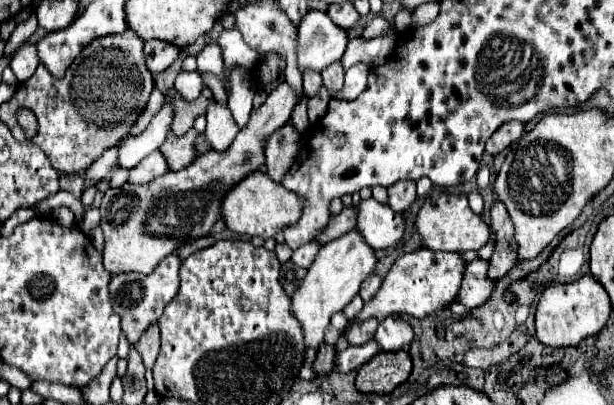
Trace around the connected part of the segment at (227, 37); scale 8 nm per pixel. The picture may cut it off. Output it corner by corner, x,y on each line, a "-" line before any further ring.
234,27
232,29
224,29
220,33
220,37
218,37
216,43
218,43
220,51
222,51
224,75
226,77
228,77
228,71
232,71
232,67
244,67
246,71
252,71
254,73
254,65
258,65
256,59
254,59
256,51
252,51
244,43
240,31
236,31

